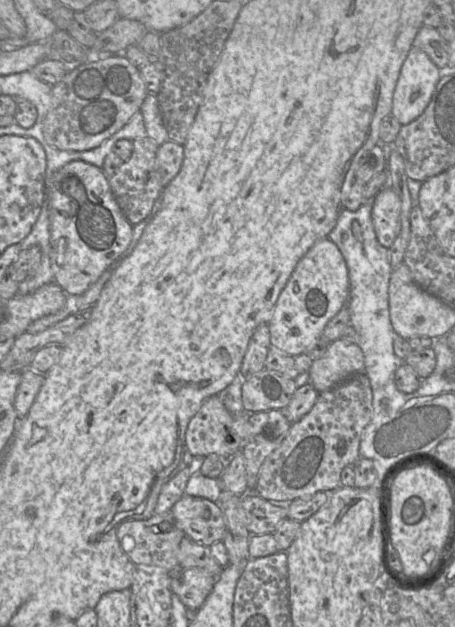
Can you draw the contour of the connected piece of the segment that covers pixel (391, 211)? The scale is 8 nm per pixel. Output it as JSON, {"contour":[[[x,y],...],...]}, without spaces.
{"contour":[[[384,187],[373,198],[372,220],[378,242],[389,249],[399,230],[401,200],[390,187]]]}

